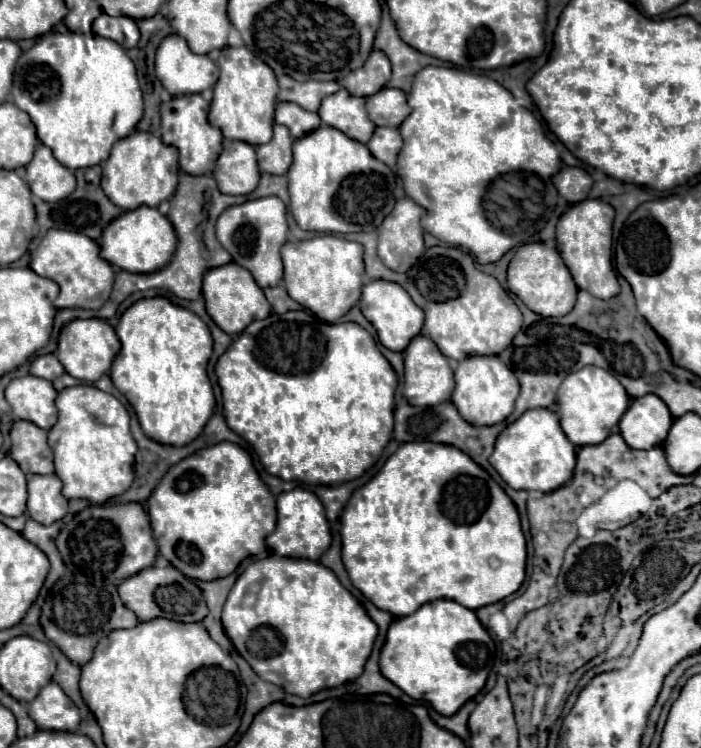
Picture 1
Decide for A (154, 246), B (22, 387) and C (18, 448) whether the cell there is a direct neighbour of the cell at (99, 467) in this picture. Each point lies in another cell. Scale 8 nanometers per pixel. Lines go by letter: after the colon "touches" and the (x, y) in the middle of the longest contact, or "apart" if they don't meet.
A: apart
B: touches (57, 412)
C: touches (51, 451)

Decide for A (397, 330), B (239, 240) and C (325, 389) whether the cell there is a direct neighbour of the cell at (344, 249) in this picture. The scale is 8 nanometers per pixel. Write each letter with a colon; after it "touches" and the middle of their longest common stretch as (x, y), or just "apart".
A: touches (360, 292)
B: touches (281, 260)
C: touches (318, 317)

